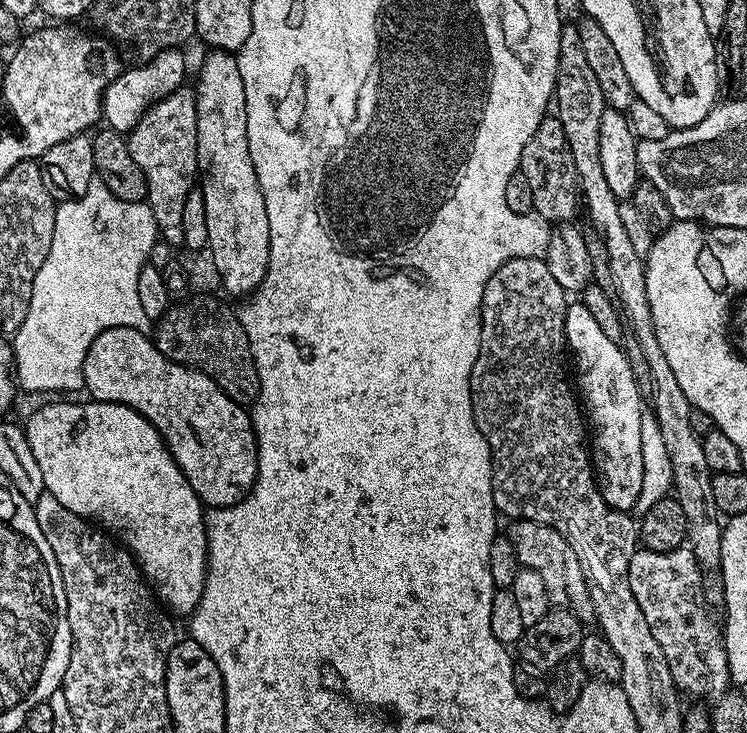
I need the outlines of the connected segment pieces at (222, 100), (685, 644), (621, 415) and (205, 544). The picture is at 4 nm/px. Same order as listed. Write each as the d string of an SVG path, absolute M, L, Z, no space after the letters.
M212 50L207 53L204 65L200 68L200 81L194 84L196 93L196 129L198 130L198 158L196 167L198 169L198 191L206 202L206 234L208 235L207 251L212 252L212 264L220 275L220 284L232 296L244 296L255 292L256 287L264 281L264 275L268 269L270 258L270 218L266 218L266 202L262 190L258 186L258 174L254 170L254 162L250 158L250 142L246 138L246 86L242 86L242 74L238 70L236 56L231 53Z
M641 547L630 558L628 581L634 598L638 598L638 606L642 606L642 614L646 614L646 626L650 626L650 634L654 634L658 646L662 646L662 654L666 654L666 662L677 689L684 694L693 692L707 702L714 702L730 690L731 681L721 625L712 624L708 608L704 605L704 576L700 569L702 564L687 547L675 548L673 552L655 552Z
M582 302L569 303L562 315L566 348L572 351L576 363L575 387L590 429L590 463L596 487L609 508L631 513L642 489L641 425L646 408L640 405L641 385L632 373L625 349L606 338Z
M87 403L48 404L26 423L30 448L42 470L45 493L62 502L66 510L115 533L119 543L135 556L157 601L169 613L191 617L201 604L208 582L210 528L206 516L204 520L205 505L190 486L160 431L143 414L124 404Z

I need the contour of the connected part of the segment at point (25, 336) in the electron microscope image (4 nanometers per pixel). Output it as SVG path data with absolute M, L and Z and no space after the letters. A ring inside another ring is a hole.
M93 178L82 195L64 198L57 203L50 254L46 254L46 262L42 262L42 270L38 270L34 278L26 318L10 340L14 380L23 391L24 388L28 392L83 389L86 354L98 334L111 328L133 328L145 334L153 331L154 321L146 318L142 302L138 302L138 276L142 274L144 265L149 263L151 256L148 255L156 240L158 229L150 206L138 200L118 199L99 179Z

